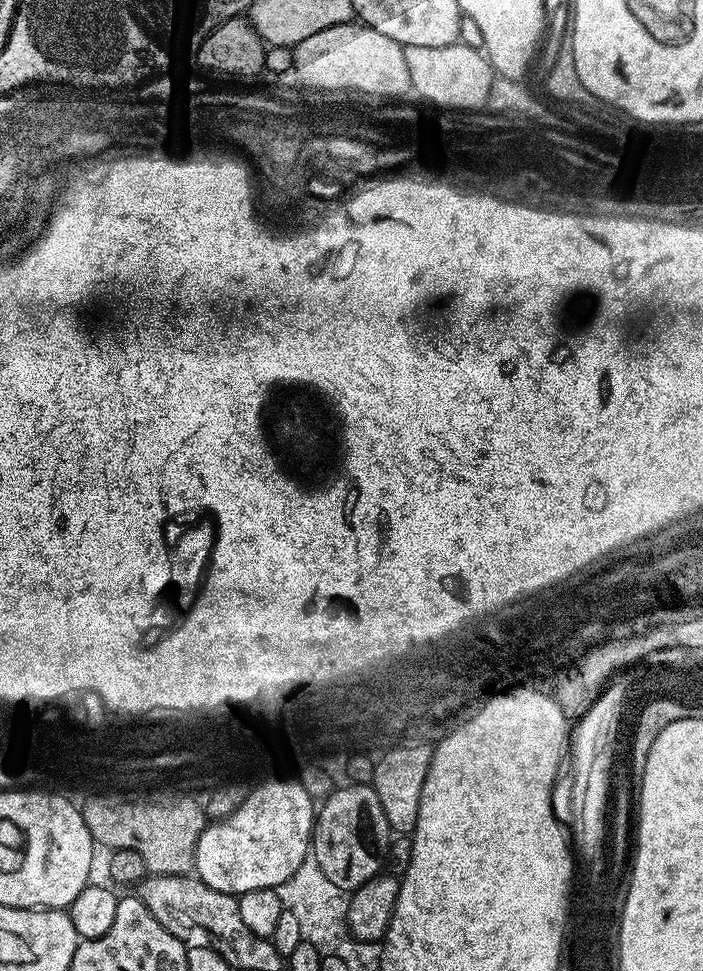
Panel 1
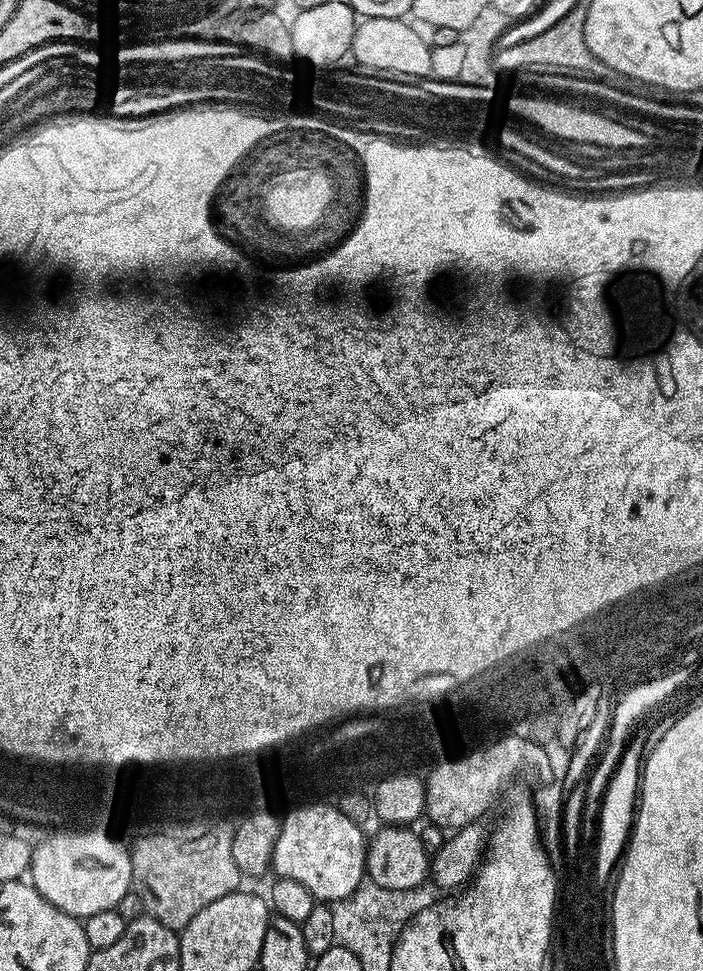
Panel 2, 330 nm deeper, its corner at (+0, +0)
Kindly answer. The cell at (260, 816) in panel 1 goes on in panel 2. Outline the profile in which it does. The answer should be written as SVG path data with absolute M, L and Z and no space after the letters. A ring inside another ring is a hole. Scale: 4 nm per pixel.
M335 803L330 804L304 804L301 808L292 806L280 820L280 833L274 842L272 851L271 871L277 877L302 882L306 890L316 897L320 902L335 902L354 894L354 890L359 888L366 880L366 869L364 863L368 857L366 847L365 829L361 825L355 824L345 814L342 814Z

